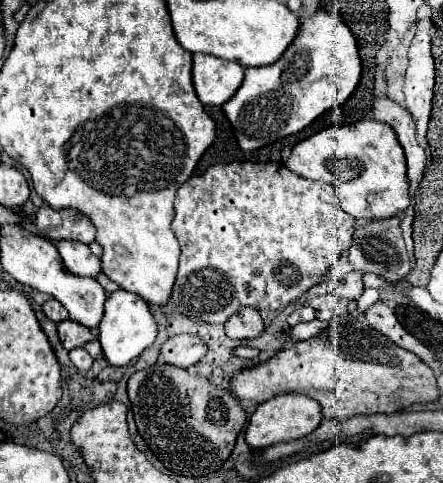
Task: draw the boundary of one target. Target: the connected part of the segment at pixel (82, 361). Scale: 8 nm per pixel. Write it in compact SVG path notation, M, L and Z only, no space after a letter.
M75 348L75 350L71 350L71 352L69 352L69 358L71 358L73 366L79 368L79 370L83 370L83 372L89 370L91 364L93 364L93 358L85 352L85 348Z

